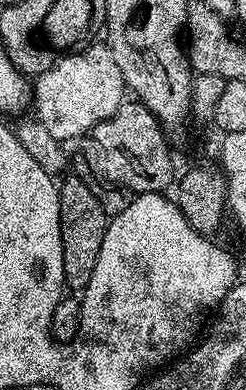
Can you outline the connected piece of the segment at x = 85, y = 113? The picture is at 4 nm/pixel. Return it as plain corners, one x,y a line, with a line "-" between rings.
101,41
82,51
62,55
51,69
36,76
31,87
31,107
36,119
50,131
51,137
62,141
88,136
95,125
107,121
107,117
111,117
126,99
123,73
119,73
111,49

